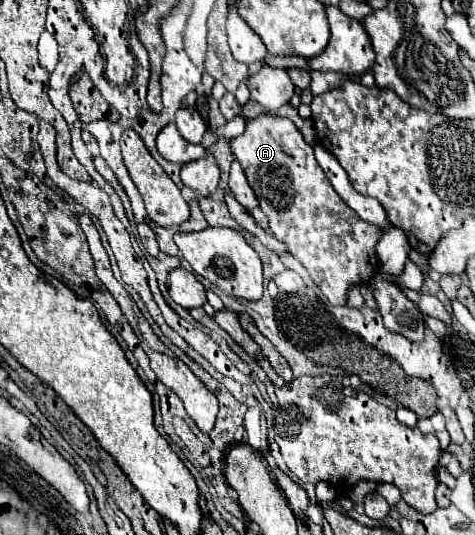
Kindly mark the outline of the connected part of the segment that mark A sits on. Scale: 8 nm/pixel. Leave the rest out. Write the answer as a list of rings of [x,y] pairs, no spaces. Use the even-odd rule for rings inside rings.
[[[257,116],[255,120],[249,120],[245,132],[239,138],[231,140],[231,152],[241,162],[249,186],[253,188],[259,200],[259,208],[269,218],[269,230],[275,234],[277,240],[285,242],[289,252],[309,270],[313,282],[321,288],[327,300],[331,304],[345,306],[347,292],[353,286],[361,286],[369,282],[377,272],[375,246],[381,238],[381,228],[371,226],[369,222],[357,218],[357,214],[353,214],[353,210],[349,210],[349,206],[341,202],[339,194],[325,178],[325,172],[321,170],[321,166],[317,166],[317,160],[313,156],[313,146],[311,144],[305,146],[301,132],[289,118]]]

